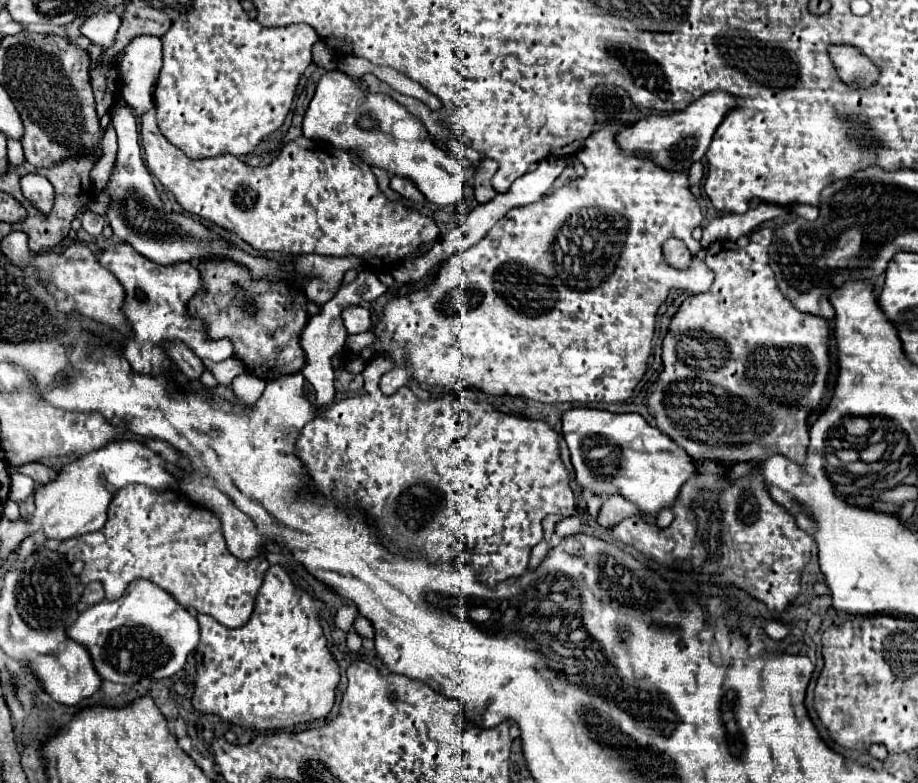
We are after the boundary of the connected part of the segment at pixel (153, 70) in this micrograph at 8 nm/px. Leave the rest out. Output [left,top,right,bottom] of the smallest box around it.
[120,36,162,116]

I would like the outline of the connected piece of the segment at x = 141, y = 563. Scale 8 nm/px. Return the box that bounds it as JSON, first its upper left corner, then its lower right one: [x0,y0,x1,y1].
[68,486,270,628]

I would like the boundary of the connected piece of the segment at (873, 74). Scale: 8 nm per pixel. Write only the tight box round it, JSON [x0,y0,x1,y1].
[828,44,878,88]

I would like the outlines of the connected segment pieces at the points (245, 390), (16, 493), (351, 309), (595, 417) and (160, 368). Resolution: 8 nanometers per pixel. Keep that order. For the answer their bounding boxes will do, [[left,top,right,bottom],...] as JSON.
[[232,372,266,406],[10,474,36,502],[342,306,372,334],[562,408,696,516],[98,242,234,376]]

